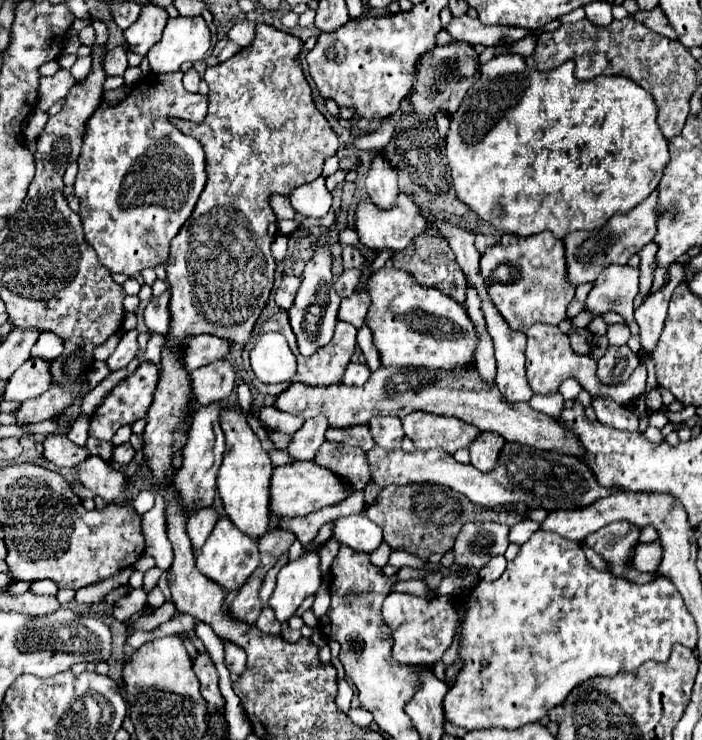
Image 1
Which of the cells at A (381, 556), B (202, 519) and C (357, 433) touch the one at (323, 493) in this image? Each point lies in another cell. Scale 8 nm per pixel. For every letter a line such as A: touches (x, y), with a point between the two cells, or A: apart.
A: apart
B: apart
C: apart

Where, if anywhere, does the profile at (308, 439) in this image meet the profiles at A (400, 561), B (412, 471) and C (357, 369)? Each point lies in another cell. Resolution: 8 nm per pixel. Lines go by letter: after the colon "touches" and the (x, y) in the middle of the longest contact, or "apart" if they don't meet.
A: apart
B: apart
C: apart

